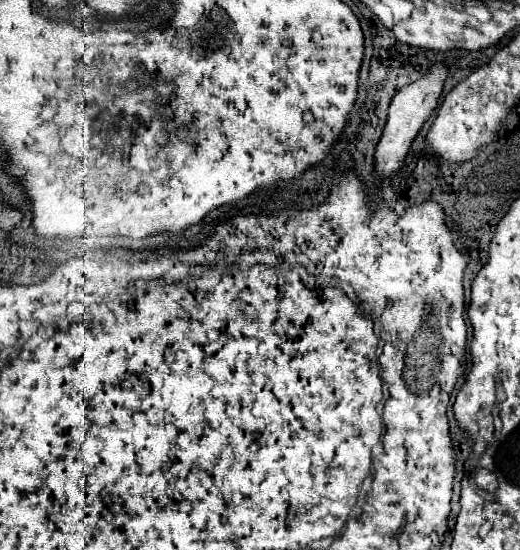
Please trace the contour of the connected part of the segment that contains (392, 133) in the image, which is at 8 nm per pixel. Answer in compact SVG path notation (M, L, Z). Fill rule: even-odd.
M435 65L427 73L427 77L421 77L417 83L411 83L395 93L391 107L389 107L389 121L387 121L385 131L383 131L383 135L377 143L377 149L375 149L375 177L379 177L379 181L385 177L391 177L393 173L397 173L403 167L413 139L417 137L423 123L431 117L433 109L439 103L439 95L441 95L445 77L447 77L447 67Z

